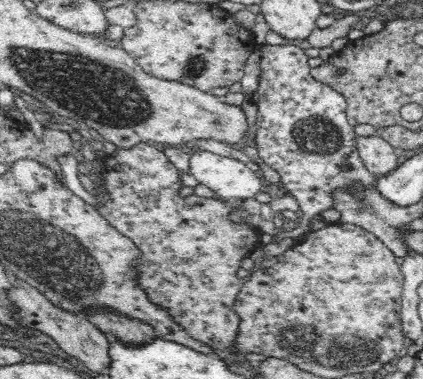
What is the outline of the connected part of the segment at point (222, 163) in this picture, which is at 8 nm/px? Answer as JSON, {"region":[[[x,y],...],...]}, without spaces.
{"region":[[[197,150],[190,153],[189,161],[190,174],[222,200],[245,200],[256,195],[262,187],[262,180],[256,177],[256,173],[233,157]]]}

